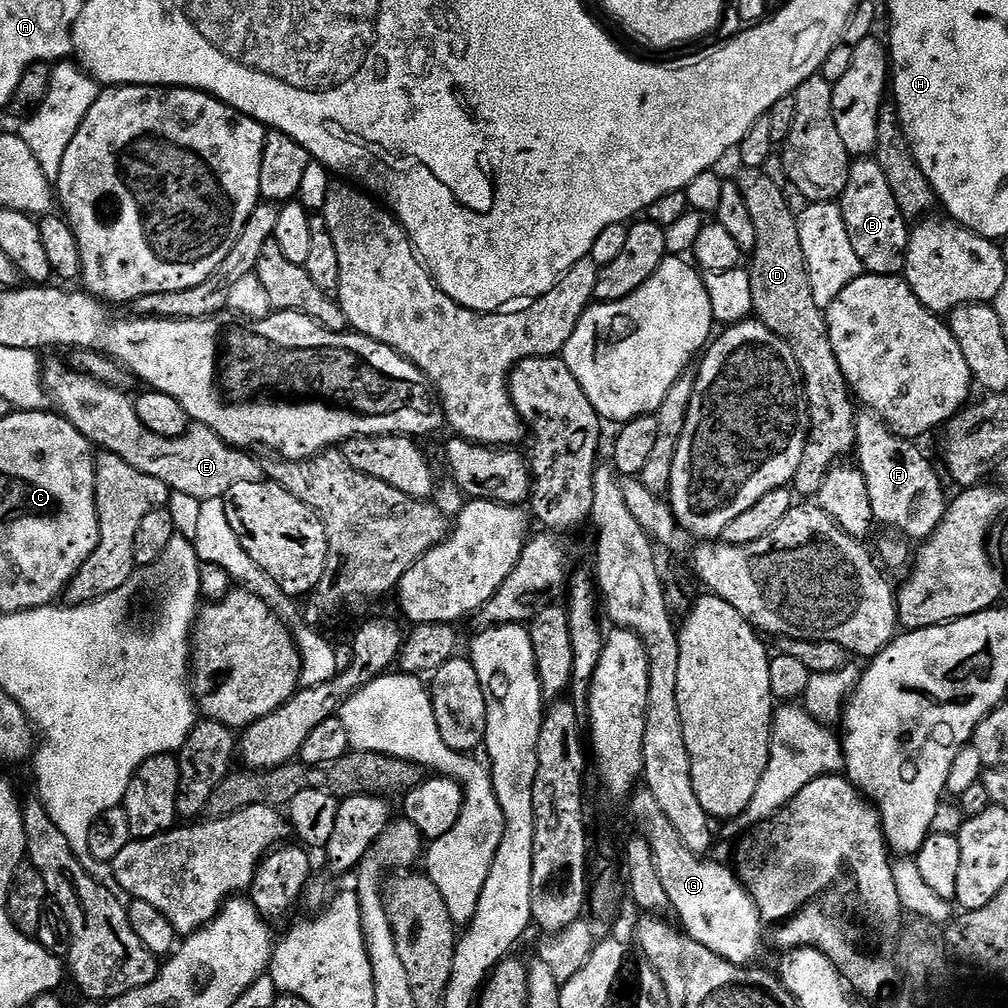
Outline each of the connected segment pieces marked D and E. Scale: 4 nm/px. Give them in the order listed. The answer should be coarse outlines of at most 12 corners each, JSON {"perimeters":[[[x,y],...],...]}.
{"perimeters":[[[764,170],[739,177],[756,245],[755,319],[794,350],[815,497],[856,447],[854,395],[814,302],[797,213]],[[43,369],[89,445],[201,502],[265,479],[255,455],[192,426],[142,426],[127,391]]]}

